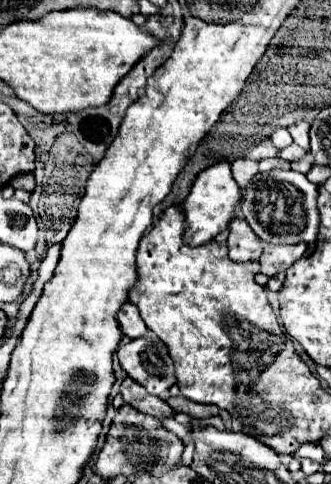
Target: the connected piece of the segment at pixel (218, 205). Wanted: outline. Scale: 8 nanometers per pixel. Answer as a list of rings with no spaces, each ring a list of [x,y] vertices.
[[[219,161],[207,169],[203,169],[197,179],[193,181],[191,193],[187,195],[187,199],[183,201],[183,211],[185,211],[185,243],[187,245],[203,245],[207,241],[211,241],[217,233],[221,233],[223,229],[229,227],[231,217],[235,217],[235,207],[241,201],[241,191],[237,181],[231,175],[231,163],[229,161]]]

